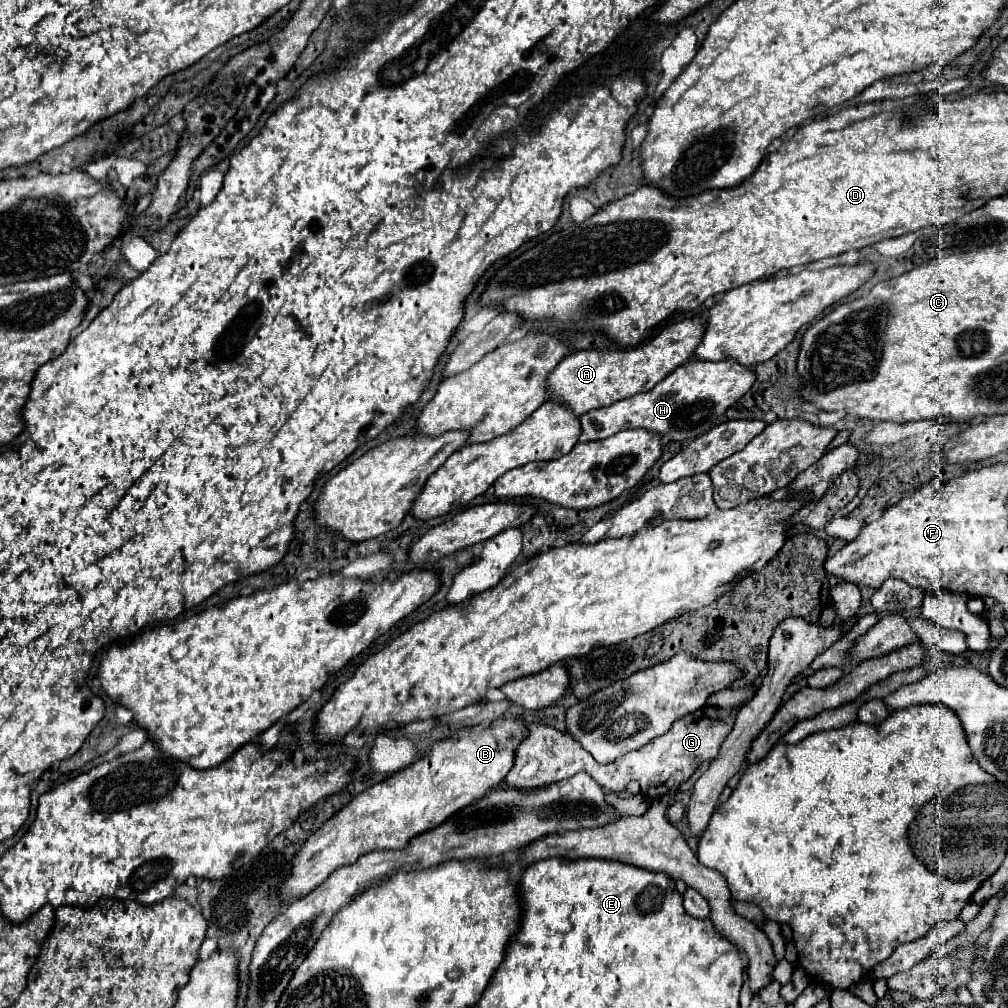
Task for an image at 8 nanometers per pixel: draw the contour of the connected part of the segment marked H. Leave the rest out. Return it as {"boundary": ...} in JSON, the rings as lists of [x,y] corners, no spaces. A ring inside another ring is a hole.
{"boundary":[[[691,359],[685,365],[677,367],[669,373],[663,381],[659,381],[651,391],[637,393],[633,397],[621,399],[609,407],[587,411],[581,417],[583,433],[579,441],[597,441],[625,429],[651,429],[661,435],[667,435],[667,441],[683,441],[695,439],[697,435],[705,433],[707,429],[715,427],[719,417],[739,399],[743,397],[751,385],[755,383],[755,373],[737,363],[735,359],[729,361],[699,361]]]}

